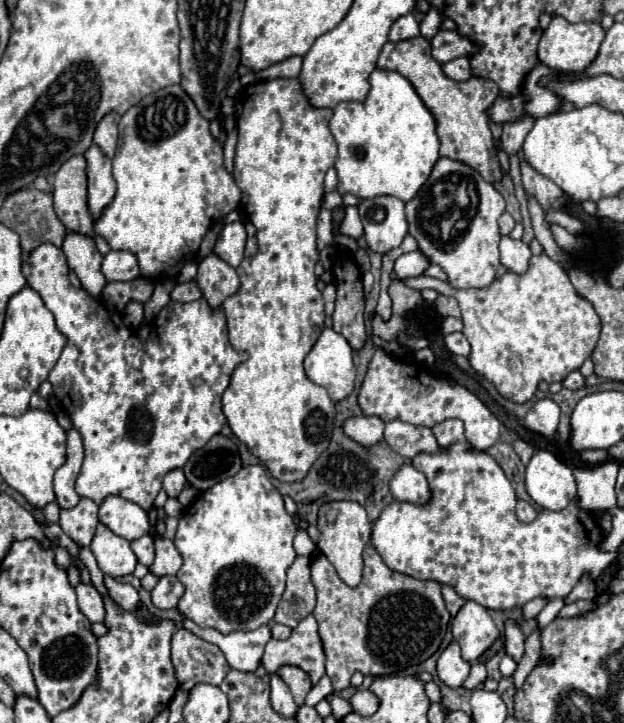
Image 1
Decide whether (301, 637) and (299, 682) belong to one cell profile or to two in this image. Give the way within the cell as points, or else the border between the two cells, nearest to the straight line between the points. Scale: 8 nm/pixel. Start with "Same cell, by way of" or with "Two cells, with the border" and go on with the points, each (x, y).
Two cells, with the border (276, 673), (282, 666), (285, 665), (298, 666), (298, 668), (302, 668), (304, 672), (307, 672), (310, 675), (310, 680), (312, 681), (313, 685)

